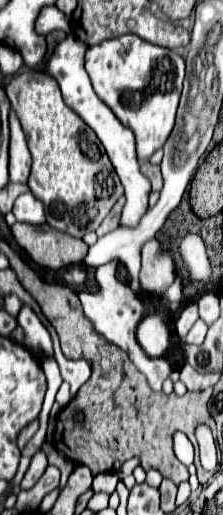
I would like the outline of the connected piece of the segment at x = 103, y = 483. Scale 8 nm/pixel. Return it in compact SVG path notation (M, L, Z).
M116 472L98 474L98 476L94 476L92 490L94 490L94 494L96 494L96 492L106 492L106 494L112 494L112 492L116 490L116 484L118 484L118 474L116 474Z

